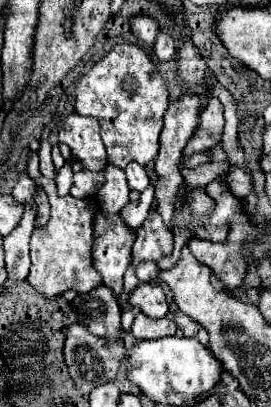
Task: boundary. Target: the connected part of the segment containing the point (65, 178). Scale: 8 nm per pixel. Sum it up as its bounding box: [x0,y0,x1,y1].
[55,155,76,196]

